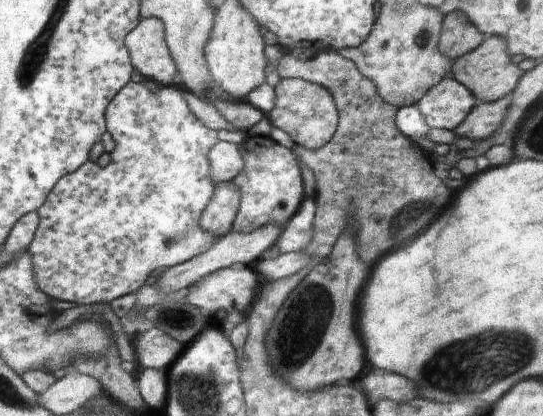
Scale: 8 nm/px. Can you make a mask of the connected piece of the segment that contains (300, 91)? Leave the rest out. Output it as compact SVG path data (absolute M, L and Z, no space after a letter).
M281 78L273 89L276 99L268 118L274 126L288 133L294 144L309 150L318 150L332 141L340 125L340 112L331 92L316 82L300 78Z

